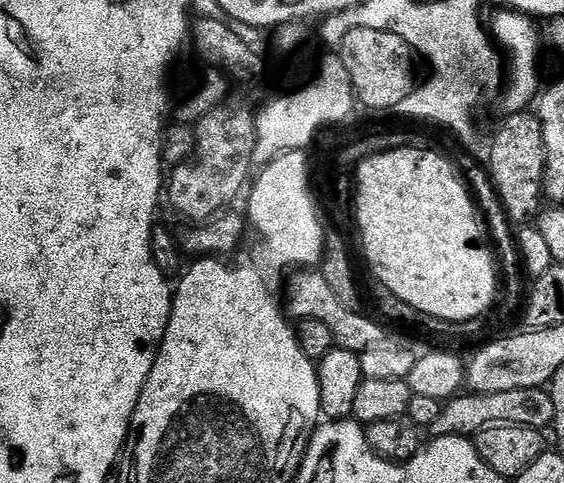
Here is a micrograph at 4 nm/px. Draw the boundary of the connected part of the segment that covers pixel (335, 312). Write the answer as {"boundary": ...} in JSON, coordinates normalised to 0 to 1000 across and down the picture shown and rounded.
{"boundary":[[[527,557],[514,569],[520,571],[514,573],[512,588],[505,594],[507,629],[504,627],[504,634],[521,663],[550,660],[551,665],[573,665],[573,673],[580,673],[580,681],[587,681],[587,698],[592,712],[617,727],[638,731],[654,718],[668,718],[674,710],[684,708],[686,694],[683,694],[681,681],[665,663],[640,652],[642,646],[638,642],[624,644],[615,640],[594,615],[592,607],[587,607],[587,598],[580,594],[580,584],[569,571],[567,559]]]}

